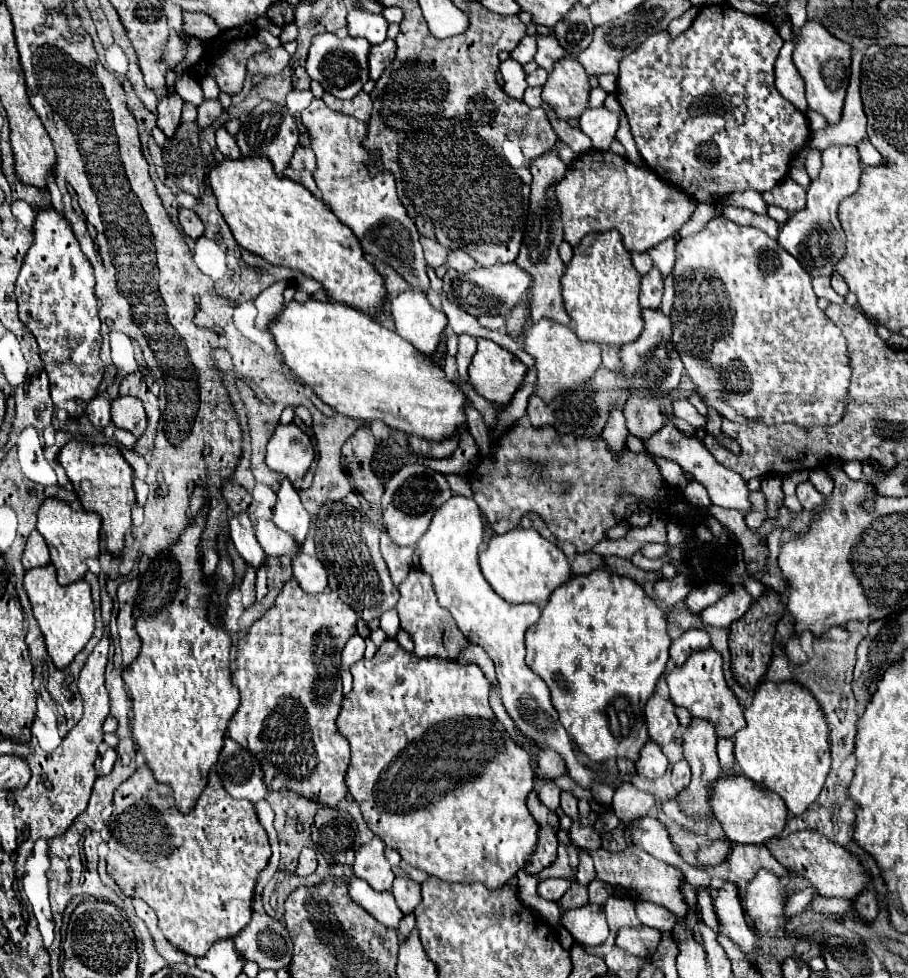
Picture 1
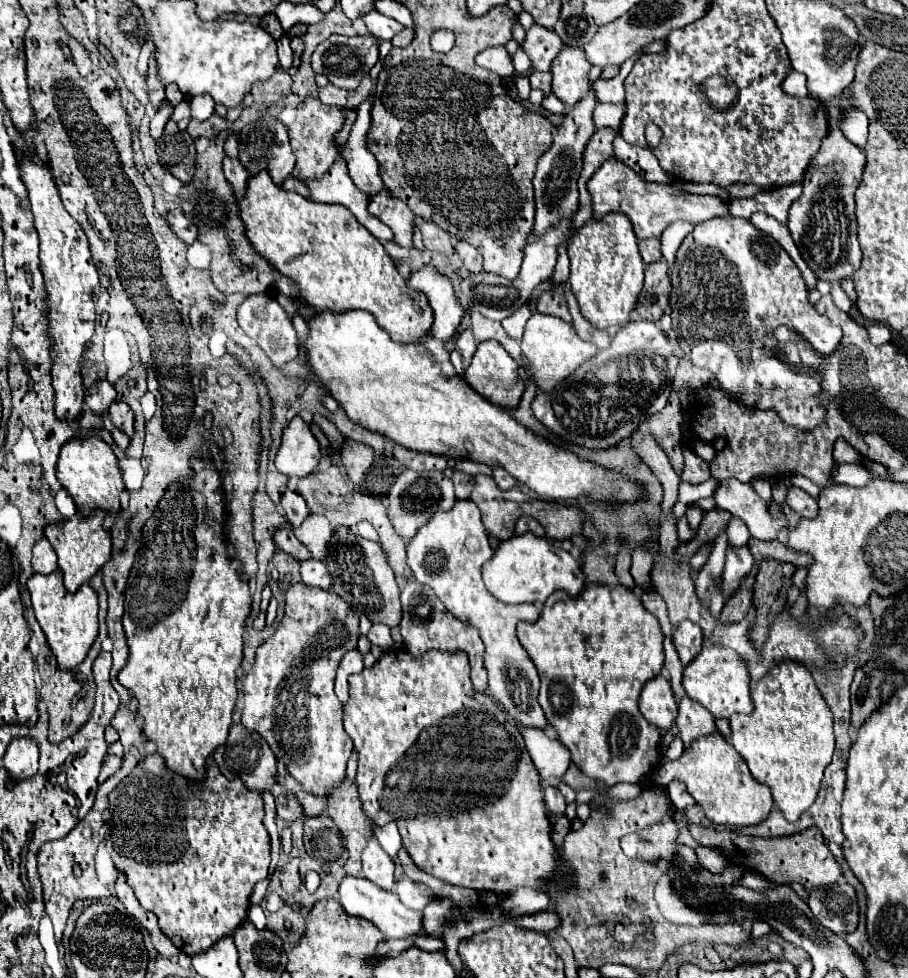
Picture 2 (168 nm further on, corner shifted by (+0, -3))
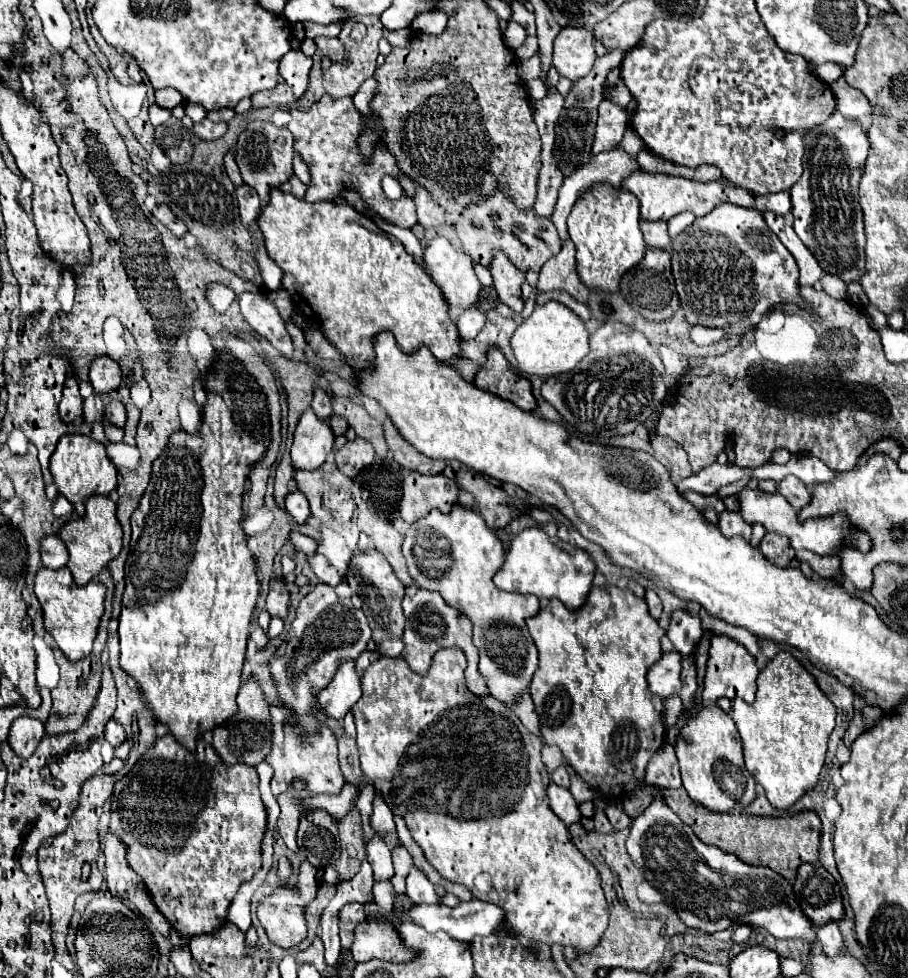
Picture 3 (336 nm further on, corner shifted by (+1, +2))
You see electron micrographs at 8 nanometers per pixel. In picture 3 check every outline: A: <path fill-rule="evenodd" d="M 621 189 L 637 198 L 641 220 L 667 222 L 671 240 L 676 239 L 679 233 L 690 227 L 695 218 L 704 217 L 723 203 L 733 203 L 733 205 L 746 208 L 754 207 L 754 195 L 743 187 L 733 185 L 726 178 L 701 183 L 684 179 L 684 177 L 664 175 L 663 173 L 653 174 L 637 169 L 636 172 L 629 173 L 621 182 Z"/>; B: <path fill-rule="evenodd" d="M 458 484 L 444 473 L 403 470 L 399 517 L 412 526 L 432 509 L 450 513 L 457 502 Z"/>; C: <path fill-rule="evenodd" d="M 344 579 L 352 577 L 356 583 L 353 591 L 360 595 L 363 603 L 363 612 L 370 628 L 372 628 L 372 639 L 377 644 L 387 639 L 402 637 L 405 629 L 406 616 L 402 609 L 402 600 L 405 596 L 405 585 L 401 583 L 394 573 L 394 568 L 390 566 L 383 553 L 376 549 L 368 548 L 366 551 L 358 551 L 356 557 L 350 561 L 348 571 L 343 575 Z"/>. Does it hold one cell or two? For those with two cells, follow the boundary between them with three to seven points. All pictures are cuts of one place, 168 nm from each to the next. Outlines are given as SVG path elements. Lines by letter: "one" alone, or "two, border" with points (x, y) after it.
A: two, border (695, 217), (686, 210), (675, 214), (667, 222)
B: one
C: one

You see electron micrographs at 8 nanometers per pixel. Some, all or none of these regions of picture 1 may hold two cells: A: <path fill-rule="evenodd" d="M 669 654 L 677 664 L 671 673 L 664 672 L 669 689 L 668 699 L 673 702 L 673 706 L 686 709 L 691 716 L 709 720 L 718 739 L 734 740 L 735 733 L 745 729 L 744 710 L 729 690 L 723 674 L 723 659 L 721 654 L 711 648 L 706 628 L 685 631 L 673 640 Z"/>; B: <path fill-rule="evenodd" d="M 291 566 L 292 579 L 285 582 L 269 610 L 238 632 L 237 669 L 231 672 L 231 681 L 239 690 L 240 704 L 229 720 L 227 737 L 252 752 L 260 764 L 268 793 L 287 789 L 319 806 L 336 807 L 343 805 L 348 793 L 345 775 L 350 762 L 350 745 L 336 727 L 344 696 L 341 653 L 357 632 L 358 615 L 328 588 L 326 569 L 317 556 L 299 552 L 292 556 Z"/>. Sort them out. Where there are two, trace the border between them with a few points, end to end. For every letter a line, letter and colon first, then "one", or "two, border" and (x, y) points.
A: two, border (710, 648), (695, 650), (682, 664), (677, 666)
B: two, border (292, 578), (303, 590), (309, 593), (314, 594), (327, 588)

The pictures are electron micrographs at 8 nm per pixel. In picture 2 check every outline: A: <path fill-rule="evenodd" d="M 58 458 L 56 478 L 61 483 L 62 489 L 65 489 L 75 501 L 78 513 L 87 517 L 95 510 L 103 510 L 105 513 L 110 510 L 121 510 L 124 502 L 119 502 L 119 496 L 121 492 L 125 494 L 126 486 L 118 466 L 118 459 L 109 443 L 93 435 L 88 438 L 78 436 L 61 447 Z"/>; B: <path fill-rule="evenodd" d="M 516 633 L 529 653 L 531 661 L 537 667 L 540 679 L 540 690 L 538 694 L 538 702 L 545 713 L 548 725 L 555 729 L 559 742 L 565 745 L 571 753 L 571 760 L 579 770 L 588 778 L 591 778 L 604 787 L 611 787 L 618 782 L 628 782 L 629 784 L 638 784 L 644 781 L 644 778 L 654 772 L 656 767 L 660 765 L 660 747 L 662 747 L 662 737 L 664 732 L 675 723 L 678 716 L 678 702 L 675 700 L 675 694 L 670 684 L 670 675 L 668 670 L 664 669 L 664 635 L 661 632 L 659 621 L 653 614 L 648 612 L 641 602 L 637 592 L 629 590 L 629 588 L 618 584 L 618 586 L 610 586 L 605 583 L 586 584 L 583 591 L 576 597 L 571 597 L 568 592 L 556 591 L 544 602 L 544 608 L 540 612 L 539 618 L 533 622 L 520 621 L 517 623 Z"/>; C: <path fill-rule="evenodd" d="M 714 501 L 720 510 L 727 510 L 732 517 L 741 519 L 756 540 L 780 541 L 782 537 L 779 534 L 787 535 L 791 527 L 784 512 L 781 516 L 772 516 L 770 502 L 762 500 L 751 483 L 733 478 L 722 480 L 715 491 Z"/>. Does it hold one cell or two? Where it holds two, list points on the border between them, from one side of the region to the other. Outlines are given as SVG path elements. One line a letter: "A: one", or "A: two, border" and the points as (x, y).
A: one
B: two, border (663, 668), (642, 686), (637, 702), (640, 713), (663, 732)
C: one

